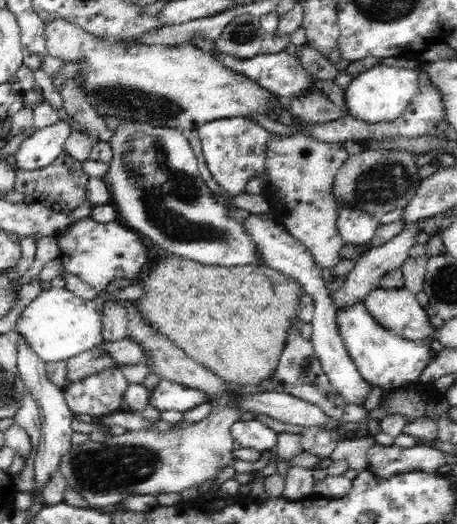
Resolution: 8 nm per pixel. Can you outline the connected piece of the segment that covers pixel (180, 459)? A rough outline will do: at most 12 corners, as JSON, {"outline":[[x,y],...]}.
{"outline":[[241,413],[166,433],[126,431],[62,456],[94,507],[181,493],[237,458]]}

